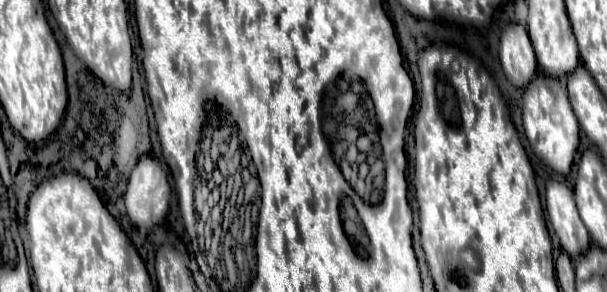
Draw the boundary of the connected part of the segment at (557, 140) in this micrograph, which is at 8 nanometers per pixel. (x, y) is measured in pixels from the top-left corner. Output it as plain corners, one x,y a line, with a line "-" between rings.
537,75
523,95
523,129
533,153
555,173
569,175
579,145
579,123
567,99
565,79

